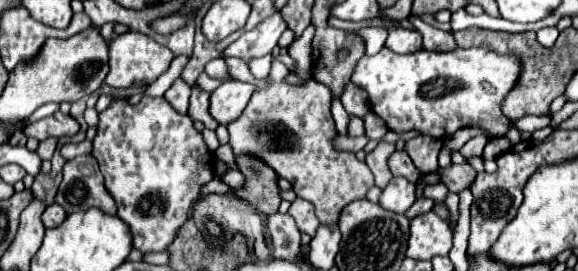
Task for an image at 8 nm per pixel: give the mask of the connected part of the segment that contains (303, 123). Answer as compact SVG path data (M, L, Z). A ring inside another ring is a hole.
M273 60L269 80L271 84L267 88L257 88L255 94L251 96L247 108L243 114L227 124L229 130L229 146L233 152L245 152L259 156L265 160L269 166L275 168L275 172L289 180L293 184L293 190L299 198L309 200L315 206L317 218L325 224L337 224L341 210L357 198L365 198L367 190L373 186L373 174L365 162L359 162L353 152L337 152L331 146L331 138L335 136L335 124L329 112L331 106L331 90L323 84L317 84L313 80L307 80L303 86L291 86L285 84L283 78L289 74L287 66L279 60Z

